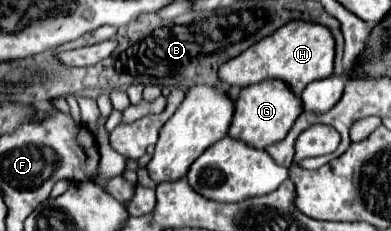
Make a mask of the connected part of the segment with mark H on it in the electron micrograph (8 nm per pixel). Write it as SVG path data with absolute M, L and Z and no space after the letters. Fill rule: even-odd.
M291 21L291 25L277 29L275 35L265 37L251 49L243 51L239 57L223 63L219 67L219 81L225 85L247 87L261 83L265 79L281 79L299 97L311 81L325 79L333 73L333 57L335 57L335 41L327 27L315 23Z

